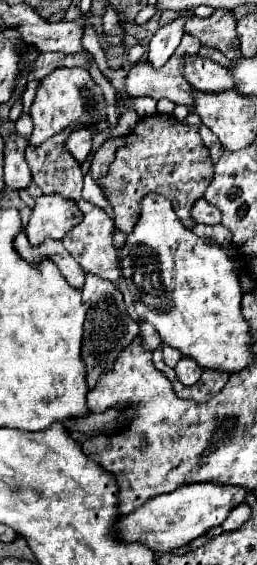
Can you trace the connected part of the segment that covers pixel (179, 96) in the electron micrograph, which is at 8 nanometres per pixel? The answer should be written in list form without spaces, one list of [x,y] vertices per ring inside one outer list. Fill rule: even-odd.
[[[185,34],[181,39],[179,48],[175,50],[175,54],[169,58],[169,62],[159,68],[159,70],[151,70],[151,66],[147,66],[147,62],[139,62],[135,64],[129,74],[127,74],[127,80],[125,80],[125,86],[127,86],[127,94],[131,98],[137,98],[137,96],[151,96],[155,100],[161,100],[161,98],[167,98],[171,100],[173,104],[183,104],[187,106],[189,110],[195,108],[195,98],[193,98],[193,92],[195,88],[185,80],[183,76],[183,62],[185,62],[185,56],[191,56],[191,54],[197,54],[201,48],[201,42],[191,36],[191,34]]]

